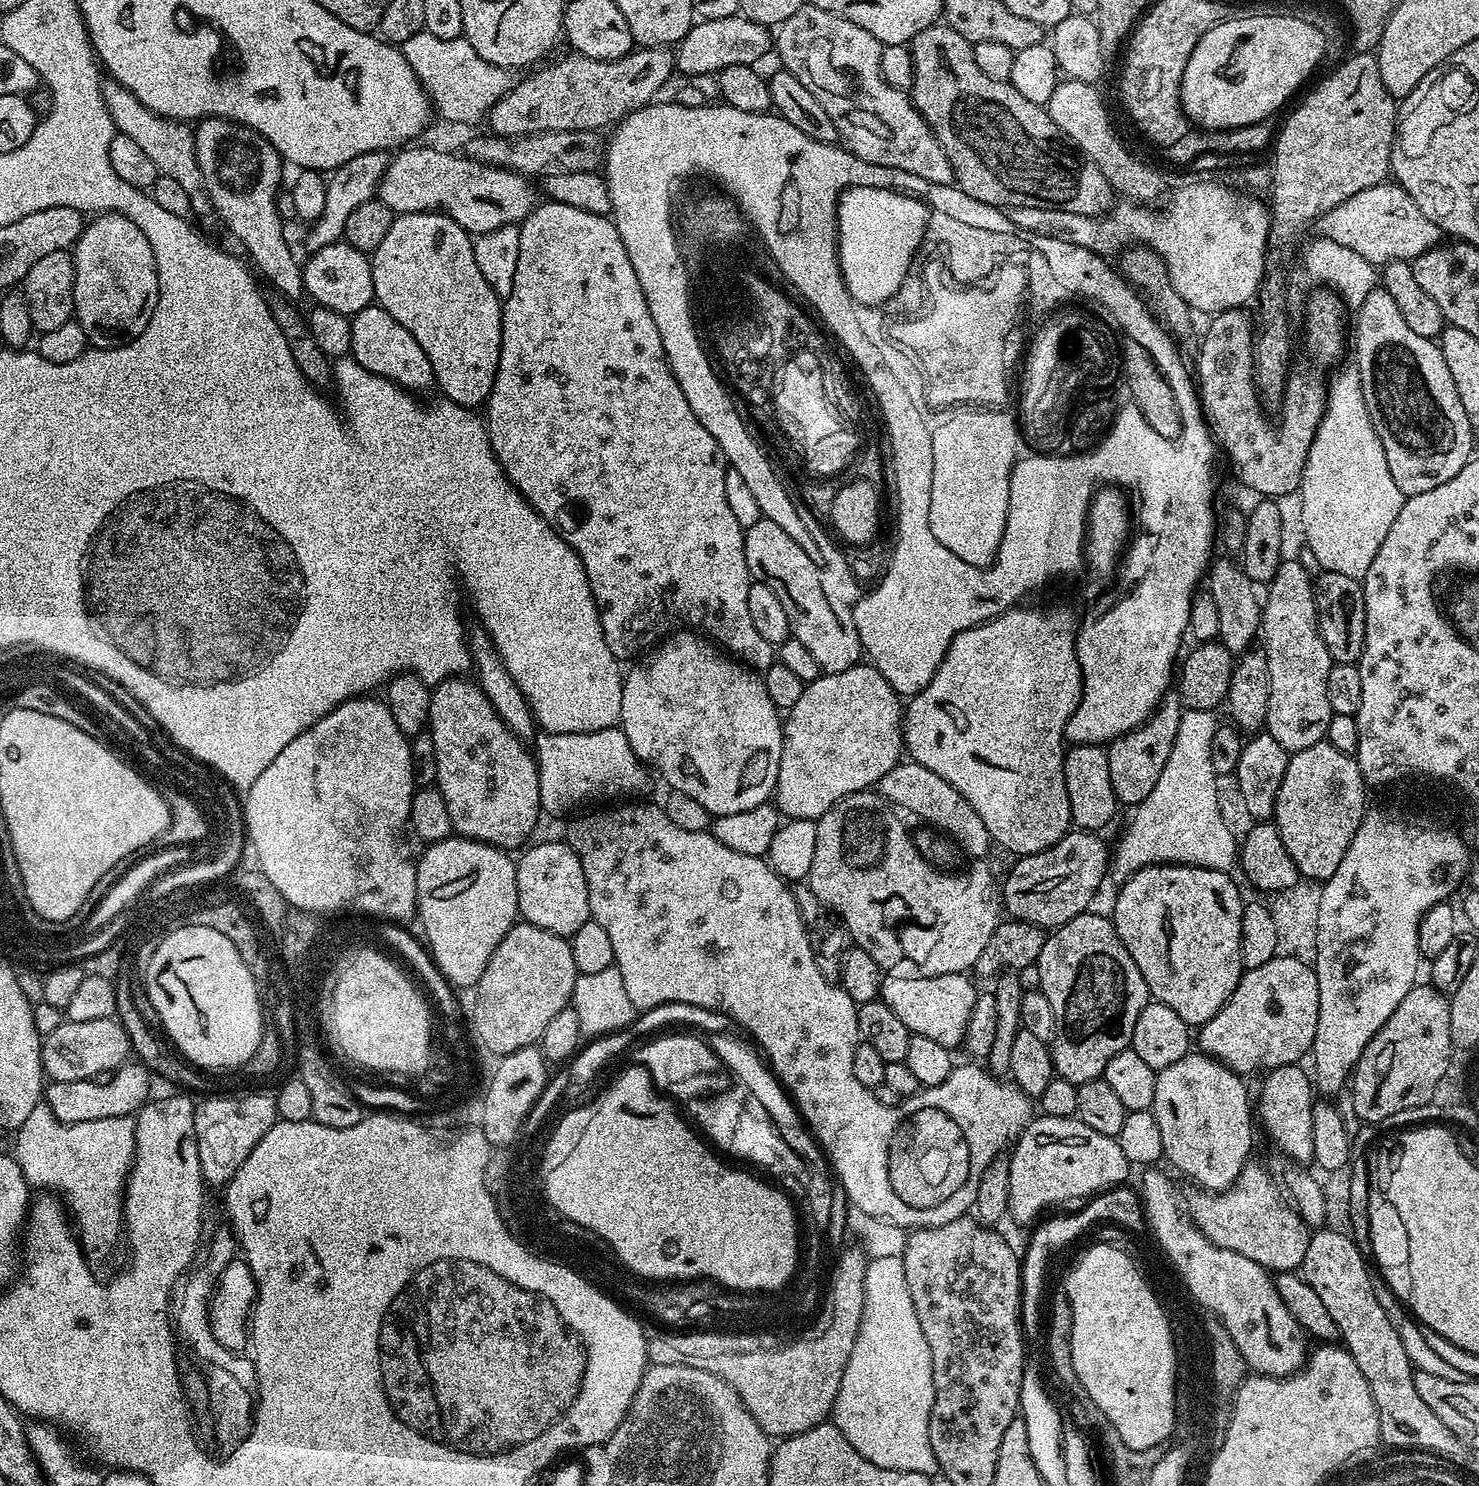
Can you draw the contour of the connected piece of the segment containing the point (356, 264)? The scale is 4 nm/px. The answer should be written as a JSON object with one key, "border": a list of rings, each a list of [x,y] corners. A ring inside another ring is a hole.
{"border":[[[337,242],[327,244],[325,248],[315,249],[311,253],[308,264],[303,265],[304,291],[313,296],[315,303],[322,308],[338,310],[349,318],[358,310],[367,308],[374,300],[374,278],[369,253],[358,250],[354,246]]]}

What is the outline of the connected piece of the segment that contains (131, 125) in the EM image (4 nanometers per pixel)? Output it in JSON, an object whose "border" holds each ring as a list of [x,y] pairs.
{"border":[[[105,83],[102,91],[113,129],[119,135],[131,138],[150,157],[150,162],[154,162],[156,171],[161,177],[174,178],[183,189],[191,193],[192,211],[196,216],[209,215],[210,205],[208,197],[201,191],[198,158],[194,150],[195,131],[183,120],[170,120],[142,106],[142,102],[138,102],[138,98],[134,98],[134,94],[130,94],[130,90],[126,90],[120,84]]]}

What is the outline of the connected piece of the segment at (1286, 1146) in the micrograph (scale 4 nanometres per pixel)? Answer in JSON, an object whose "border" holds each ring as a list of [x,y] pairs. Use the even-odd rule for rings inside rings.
{"border":[[[1287,1064],[1271,1069],[1263,1077],[1262,1094],[1258,1101],[1258,1120],[1264,1123],[1264,1132],[1276,1143],[1276,1148],[1292,1162],[1312,1160],[1314,1138],[1312,1137],[1312,1105],[1314,1084],[1300,1064]]]}

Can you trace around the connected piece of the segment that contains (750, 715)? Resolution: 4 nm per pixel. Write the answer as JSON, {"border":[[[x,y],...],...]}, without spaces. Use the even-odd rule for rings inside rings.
{"border":[[[677,630],[671,633],[667,638],[659,641],[647,655],[637,659],[632,666],[633,668],[629,672],[627,669],[624,676],[619,727],[623,729],[626,738],[629,739],[630,746],[637,758],[649,769],[657,768],[661,778],[669,784],[667,787],[671,791],[690,794],[690,798],[696,799],[701,806],[706,806],[706,810],[712,813],[713,817],[738,814],[742,810],[754,810],[754,806],[769,803],[770,797],[776,790],[778,766],[782,762],[784,726],[781,713],[774,706],[774,702],[770,702],[770,694],[766,694],[766,686],[761,673],[749,668],[739,659],[725,654],[713,641],[692,630]]]}

